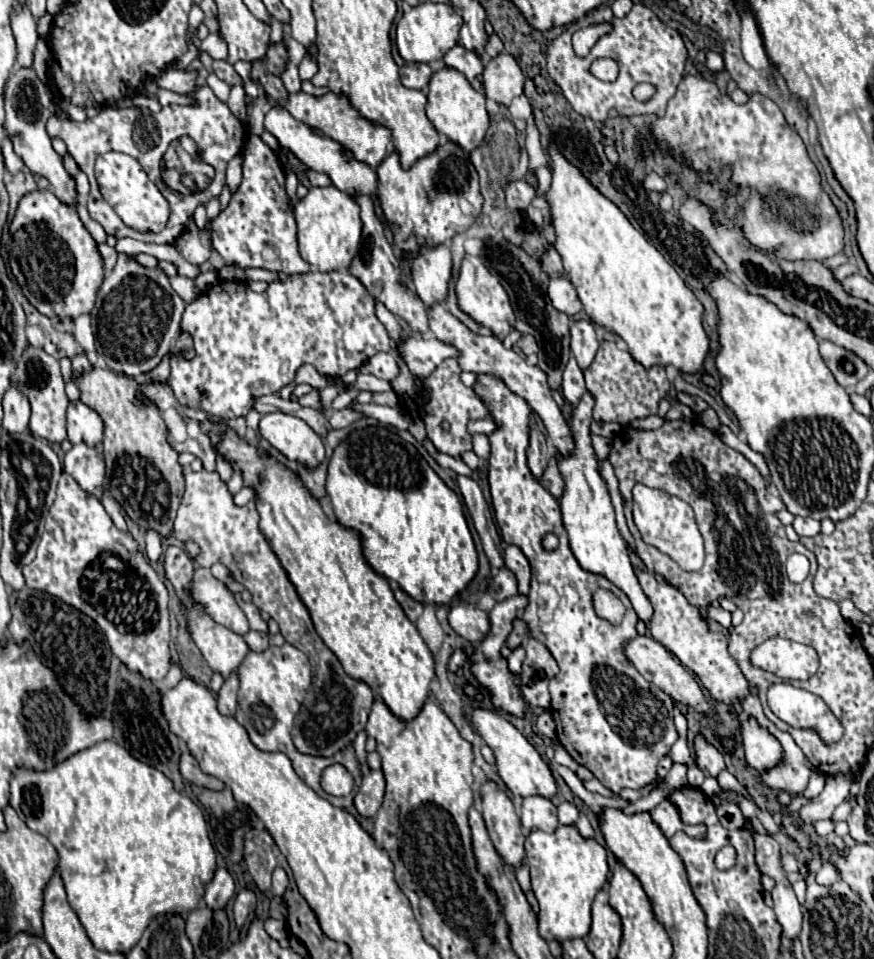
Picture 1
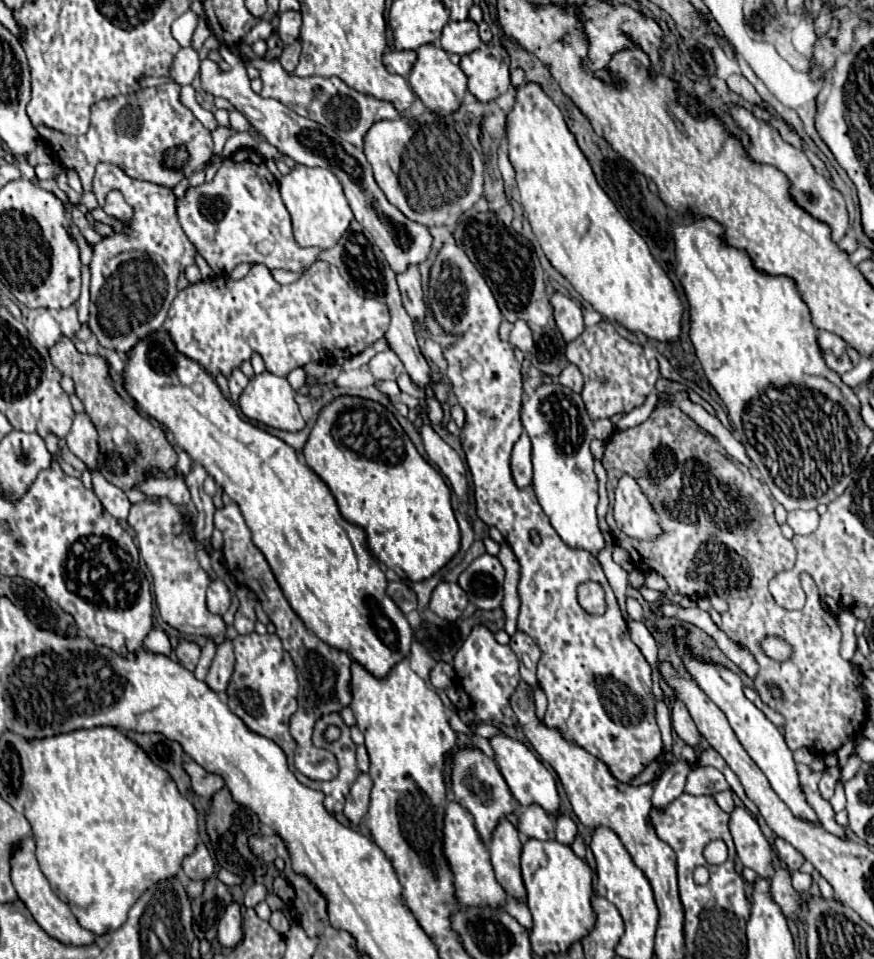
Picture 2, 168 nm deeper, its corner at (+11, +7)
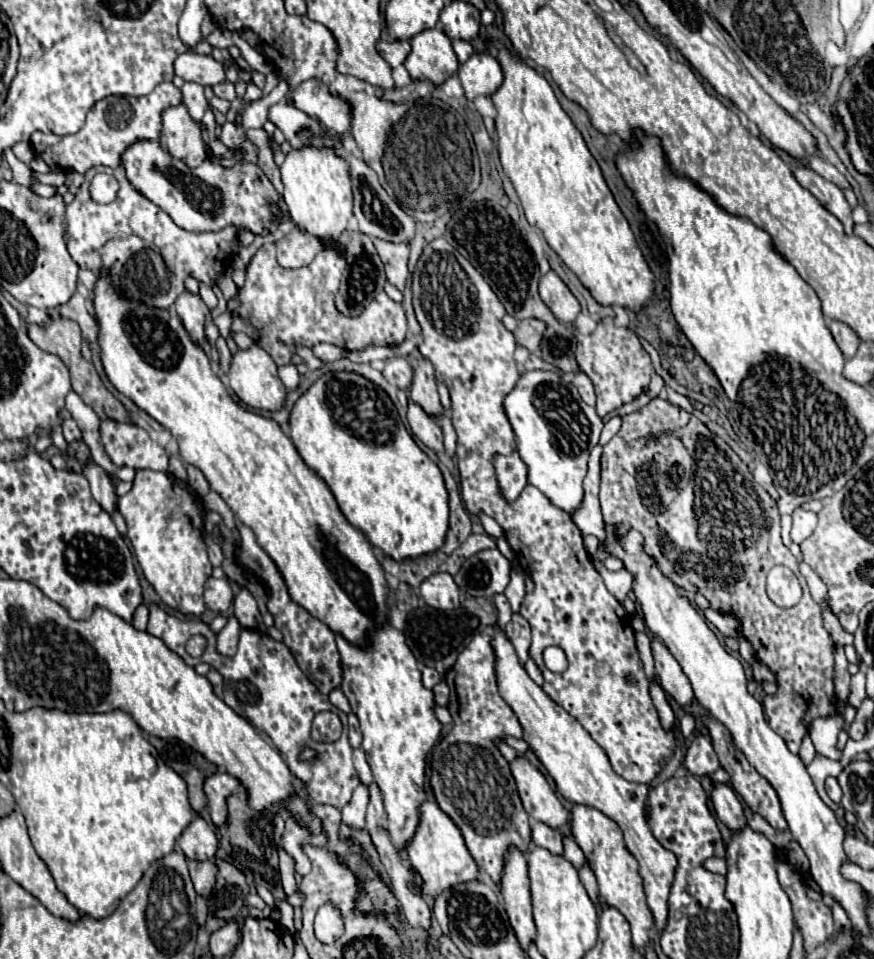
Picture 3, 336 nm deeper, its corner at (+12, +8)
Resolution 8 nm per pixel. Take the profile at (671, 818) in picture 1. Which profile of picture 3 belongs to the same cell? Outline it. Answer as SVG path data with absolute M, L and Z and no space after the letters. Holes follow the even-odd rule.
M700 734L692 740L692 744L686 752L684 766L688 772L692 772L696 776L714 774L714 770L720 766L720 762L718 762L718 756L712 748L712 740L708 734Z

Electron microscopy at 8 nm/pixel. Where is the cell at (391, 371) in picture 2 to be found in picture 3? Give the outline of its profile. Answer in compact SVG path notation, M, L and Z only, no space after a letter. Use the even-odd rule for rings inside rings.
M390 358L390 360L386 360L386 366L384 366L382 374L386 376L386 380L392 386L396 386L400 390L410 390L410 386L412 386L414 370L412 370L412 364L406 358Z

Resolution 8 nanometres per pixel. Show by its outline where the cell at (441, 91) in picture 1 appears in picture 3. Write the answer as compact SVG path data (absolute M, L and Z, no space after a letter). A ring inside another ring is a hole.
M428 28L410 38L412 50L404 62L404 68L412 80L432 80L444 84L458 70L458 58L452 48L452 40L440 28Z

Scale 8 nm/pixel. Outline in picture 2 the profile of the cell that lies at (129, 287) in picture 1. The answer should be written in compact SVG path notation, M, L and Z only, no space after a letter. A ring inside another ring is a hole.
M97 163L93 179L97 201L105 203L107 193L113 189L121 191L125 201L133 207L133 229L129 235L113 233L93 249L89 329L101 347L129 355L139 341L147 339L163 325L169 305L177 295L177 277L194 264L193 255L197 251L179 225L175 195L169 189L131 179L113 163Z

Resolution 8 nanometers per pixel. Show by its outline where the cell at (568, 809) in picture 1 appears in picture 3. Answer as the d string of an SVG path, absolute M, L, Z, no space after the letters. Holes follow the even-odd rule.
M570 836L564 838L564 858L566 858L576 870L580 870L580 868L586 864L582 850L580 850L578 844L574 842L574 838L570 838Z

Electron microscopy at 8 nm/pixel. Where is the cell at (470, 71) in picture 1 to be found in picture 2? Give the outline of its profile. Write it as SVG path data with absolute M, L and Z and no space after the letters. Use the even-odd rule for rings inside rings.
M449 21L447 27L443 29L441 35L441 47L447 53L457 53L461 57L473 53L475 49L479 49L481 41L477 35L477 25L473 21L463 21L463 23L453 23Z

